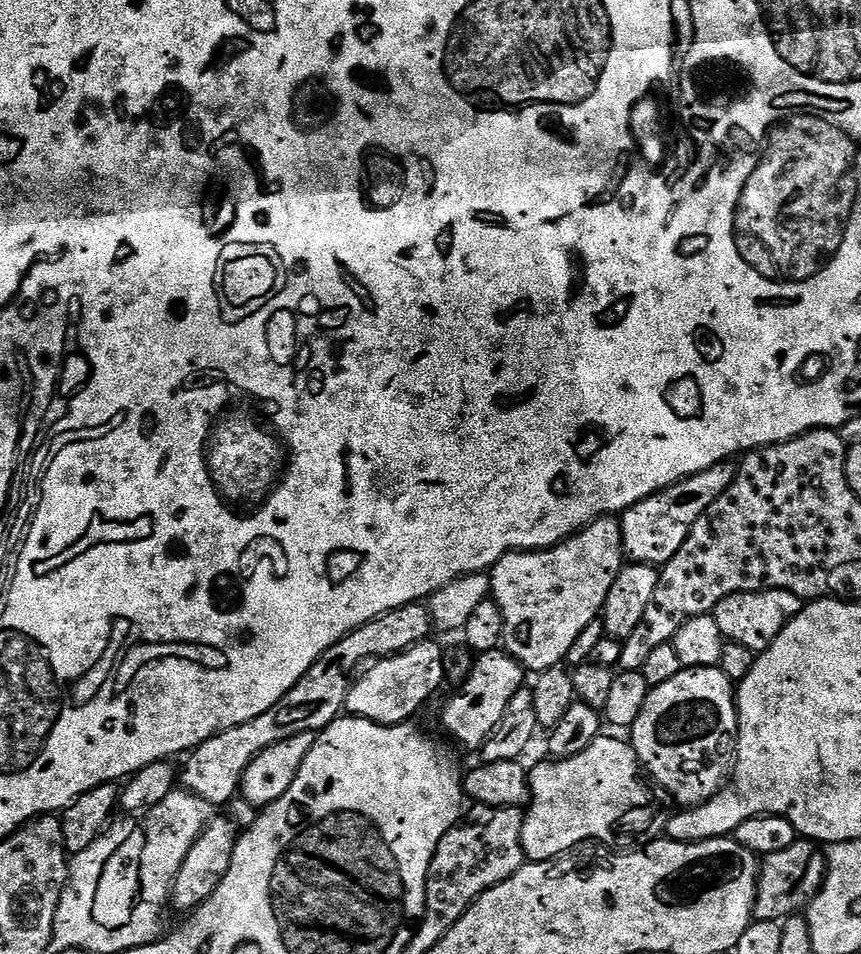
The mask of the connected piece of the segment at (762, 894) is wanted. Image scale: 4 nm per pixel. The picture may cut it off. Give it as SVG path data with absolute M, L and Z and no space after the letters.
M798 838L786 850L770 854L760 860L760 881L756 891L756 905L752 911L756 920L783 922L789 916L803 913L820 892L824 876L828 873L828 861L821 845Z

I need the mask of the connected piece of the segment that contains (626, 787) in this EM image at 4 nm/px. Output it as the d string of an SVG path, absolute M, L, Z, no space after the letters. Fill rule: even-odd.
M602 734L594 743L586 746L582 754L574 754L565 760L548 758L545 761L545 764L531 765L528 773L530 803L524 812L522 846L529 861L554 860L571 853L571 848L587 840L605 840L608 844L624 844L627 840L633 840L636 843L633 845L647 846L665 835L670 811L652 793L653 785L640 781L642 765L627 739L619 740L616 736Z

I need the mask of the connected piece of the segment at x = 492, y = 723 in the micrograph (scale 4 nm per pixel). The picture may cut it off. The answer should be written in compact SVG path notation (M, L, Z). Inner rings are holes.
M503 650L482 652L475 657L472 670L459 685L460 688L448 700L440 720L444 728L460 744L479 746L488 739L502 722L502 714L506 714L506 706L510 706L510 698L525 687L526 670L516 659Z

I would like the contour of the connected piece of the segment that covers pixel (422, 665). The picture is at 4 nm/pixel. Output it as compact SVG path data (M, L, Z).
M429 638L411 644L406 650L395 652L393 656L369 663L367 665L369 668L365 667L353 679L344 703L344 712L358 720L369 720L375 724L389 726L411 721L412 715L439 690L440 683L445 683L446 680L444 670L446 652L434 641L435 639Z

